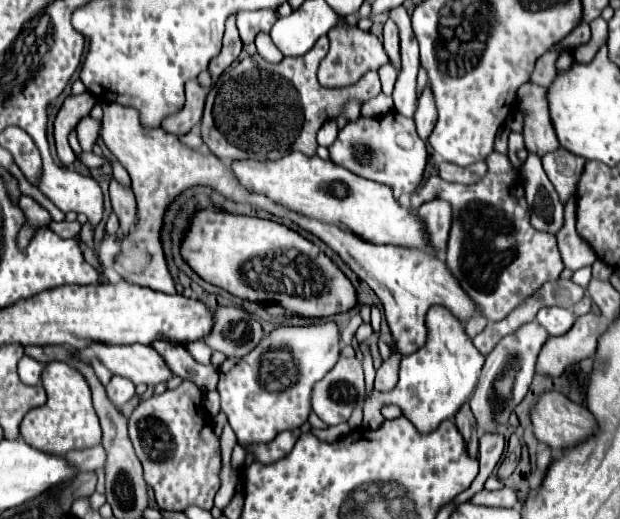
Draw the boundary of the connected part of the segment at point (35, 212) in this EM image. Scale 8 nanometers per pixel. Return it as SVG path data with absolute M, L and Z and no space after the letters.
M21 195L21 197L19 197L19 207L21 207L21 211L25 213L25 223L23 223L23 227L21 227L19 235L17 235L17 247L19 247L19 249L25 249L25 247L29 245L29 241L33 239L35 231L37 231L39 227L49 225L53 219L51 219L49 211L47 211L45 207L41 207L41 205L39 205L35 199L31 199L31 197Z

